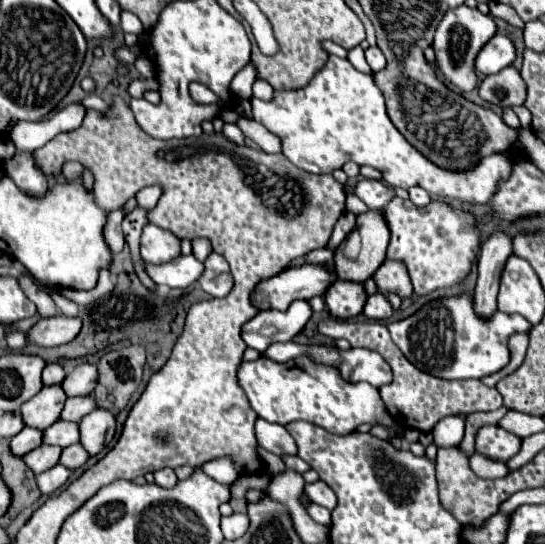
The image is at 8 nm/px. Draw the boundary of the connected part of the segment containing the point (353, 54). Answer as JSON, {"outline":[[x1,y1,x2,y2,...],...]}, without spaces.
{"outline":[[360,46,348,50,348,60,352,62,352,66,354,66,356,70,362,70,362,72,370,74,370,66,366,64,366,60,364,60,364,50,362,50]]}

